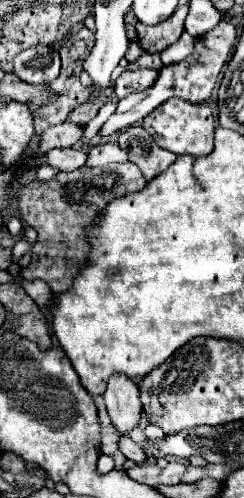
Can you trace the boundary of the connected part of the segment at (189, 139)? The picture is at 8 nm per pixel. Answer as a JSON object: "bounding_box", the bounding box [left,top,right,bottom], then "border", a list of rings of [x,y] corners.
{"bounding_box":[142,98,214,156],"border":[[[170,98],[144,118],[142,128],[156,140],[162,140],[156,142],[160,148],[166,148],[174,154],[208,156],[214,150],[214,116],[208,104],[192,104],[180,98]]]}

